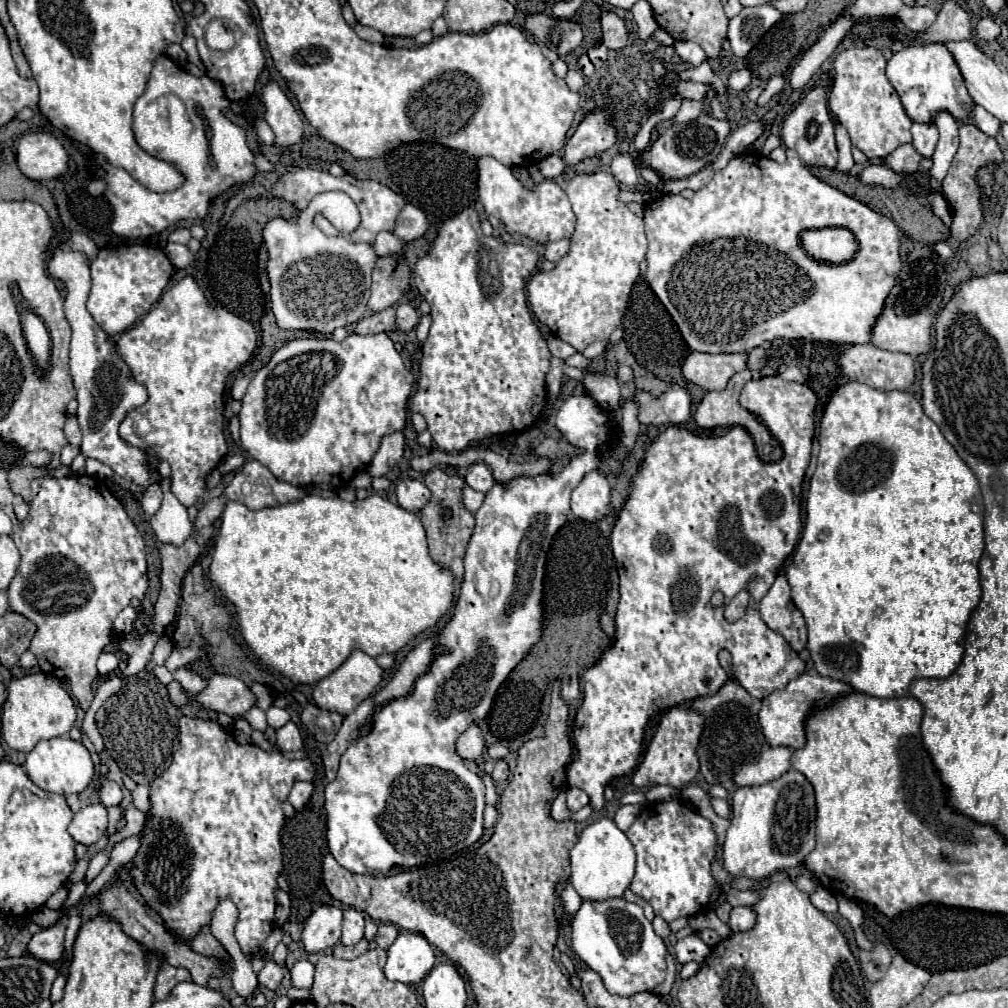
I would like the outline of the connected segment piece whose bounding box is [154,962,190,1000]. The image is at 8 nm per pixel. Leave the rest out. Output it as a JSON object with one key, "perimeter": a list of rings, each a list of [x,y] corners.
{"perimeter":[[[164,962],[160,966],[160,972],[158,972],[158,978],[156,978],[156,986],[154,986],[154,996],[156,1000],[162,1000],[170,994],[170,990],[178,984],[178,982],[184,982],[184,980],[190,980],[190,972],[184,970],[184,968],[174,968],[170,966],[168,962]]]}

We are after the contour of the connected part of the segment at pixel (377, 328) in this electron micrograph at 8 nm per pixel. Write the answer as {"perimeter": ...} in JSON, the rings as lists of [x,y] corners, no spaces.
{"perimeter":[[[386,308],[378,314],[372,314],[368,316],[368,320],[364,318],[354,326],[356,334],[378,334],[378,332],[392,332],[392,330],[396,330],[394,308]]]}

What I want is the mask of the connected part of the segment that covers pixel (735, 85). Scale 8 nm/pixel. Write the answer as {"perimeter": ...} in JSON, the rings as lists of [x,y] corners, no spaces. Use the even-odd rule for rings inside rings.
{"perimeter":[[[748,68],[732,72],[728,78],[728,88],[730,90],[744,90],[750,84],[750,80],[752,80],[752,72]]]}

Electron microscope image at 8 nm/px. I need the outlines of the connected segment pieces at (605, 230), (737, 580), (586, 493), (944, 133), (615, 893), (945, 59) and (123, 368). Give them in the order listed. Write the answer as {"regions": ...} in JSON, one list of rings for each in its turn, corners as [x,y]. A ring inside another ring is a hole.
{"regions":[[[[610,172],[576,174],[566,184],[566,196],[576,214],[576,230],[570,238],[570,250],[552,272],[534,274],[528,284],[528,302],[536,318],[546,324],[560,340],[578,352],[596,340],[608,340],[614,328],[622,324],[630,290],[640,274],[640,262],[648,250],[644,222],[618,200],[620,186]]],[[[780,376],[746,382],[742,388],[740,406],[764,422],[784,450],[778,462],[762,462],[750,432],[740,426],[718,438],[704,438],[686,428],[668,426],[644,452],[638,472],[628,482],[628,498],[612,530],[612,552],[620,574],[616,642],[584,674],[584,702],[576,712],[578,722],[574,722],[572,732],[578,760],[568,768],[568,784],[588,794],[594,812],[602,812],[606,806],[606,784],[636,768],[642,732],[652,714],[686,700],[710,696],[728,680],[728,674],[718,664],[720,650],[732,654],[734,678],[760,700],[804,674],[806,664],[780,634],[762,622],[758,604],[776,580],[784,560],[794,552],[802,532],[800,492],[810,462],[816,400],[816,394],[806,384],[788,382]],[[716,590],[726,596],[726,604],[738,592],[748,590],[750,604],[738,622],[726,624],[724,608],[712,608],[710,598]]],[[[590,472],[582,482],[572,490],[572,512],[588,522],[600,520],[608,512],[610,502],[610,484],[600,472]]],[[[940,112],[934,124],[940,132],[940,140],[932,156],[932,168],[928,174],[930,174],[930,190],[940,192],[942,178],[946,176],[950,162],[958,150],[958,122],[948,112]]],[[[602,818],[584,828],[578,844],[570,850],[570,864],[572,864],[570,884],[580,894],[580,898],[602,902],[606,898],[624,896],[626,888],[634,878],[636,854],[634,854],[632,842],[626,838],[622,830],[618,830],[614,820]]],[[[924,44],[924,46],[908,46],[888,60],[886,76],[894,90],[898,92],[902,106],[910,120],[914,122],[934,122],[934,114],[938,110],[950,110],[958,122],[968,122],[970,110],[974,110],[974,100],[970,98],[962,72],[954,62],[948,46],[944,44]]],[[[56,248],[48,260],[48,274],[50,278],[56,278],[66,288],[66,300],[64,310],[66,318],[72,326],[72,342],[70,342],[70,374],[76,388],[76,400],[78,400],[78,424],[82,432],[82,454],[88,458],[96,458],[110,466],[118,476],[148,488],[150,484],[160,484],[162,476],[160,472],[152,470],[148,464],[148,456],[142,448],[130,446],[126,440],[120,438],[118,426],[122,424],[122,418],[130,410],[136,410],[138,406],[146,404],[146,386],[140,382],[134,382],[130,378],[130,368],[126,362],[122,362],[116,344],[110,340],[110,336],[94,322],[92,314],[86,308],[88,292],[90,292],[90,262],[84,252],[72,252],[64,248]]]]}

